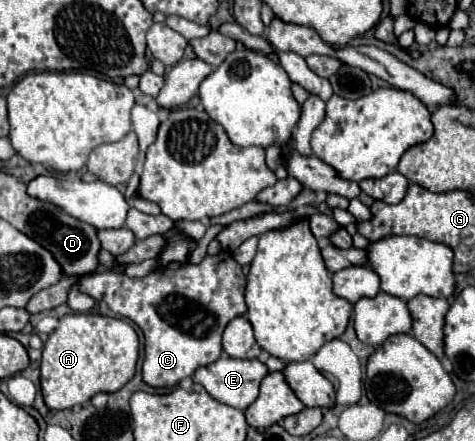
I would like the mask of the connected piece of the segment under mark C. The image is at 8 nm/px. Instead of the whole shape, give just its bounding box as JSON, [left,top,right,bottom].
[80,250,248,388]

